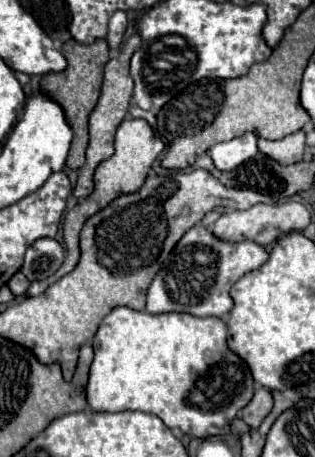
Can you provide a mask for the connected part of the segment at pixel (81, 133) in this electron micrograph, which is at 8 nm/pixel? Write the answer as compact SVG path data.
M69 39L63 43L61 53L67 59L67 69L63 69L61 73L47 73L41 81L41 89L45 93L49 93L63 107L67 123L75 131L71 151L67 157L67 167L79 169L85 163L85 149L89 143L87 121L89 121L89 113L93 111L93 107L97 105L97 99L99 99L101 81L103 81L103 67L109 61L109 45L105 39L97 39L93 43L79 43L75 39Z

